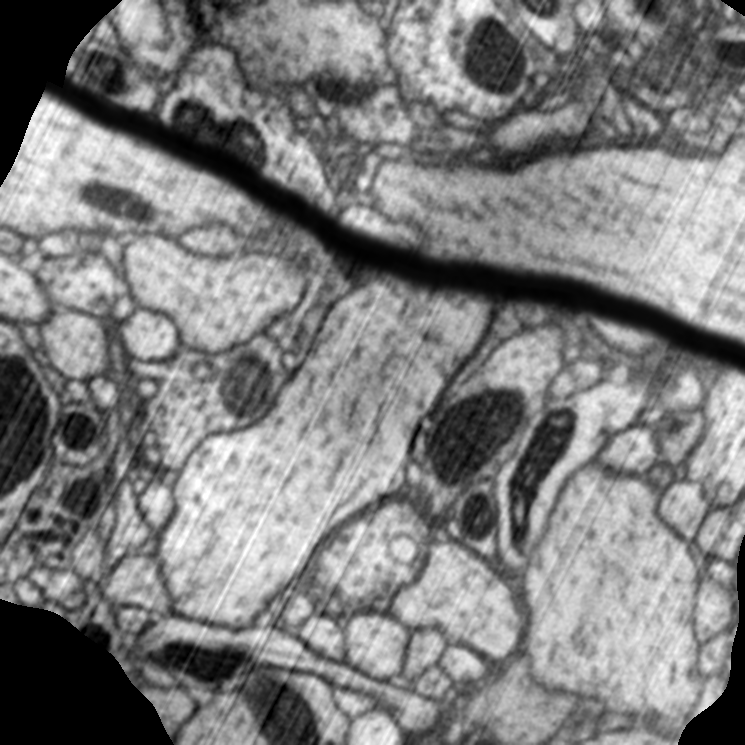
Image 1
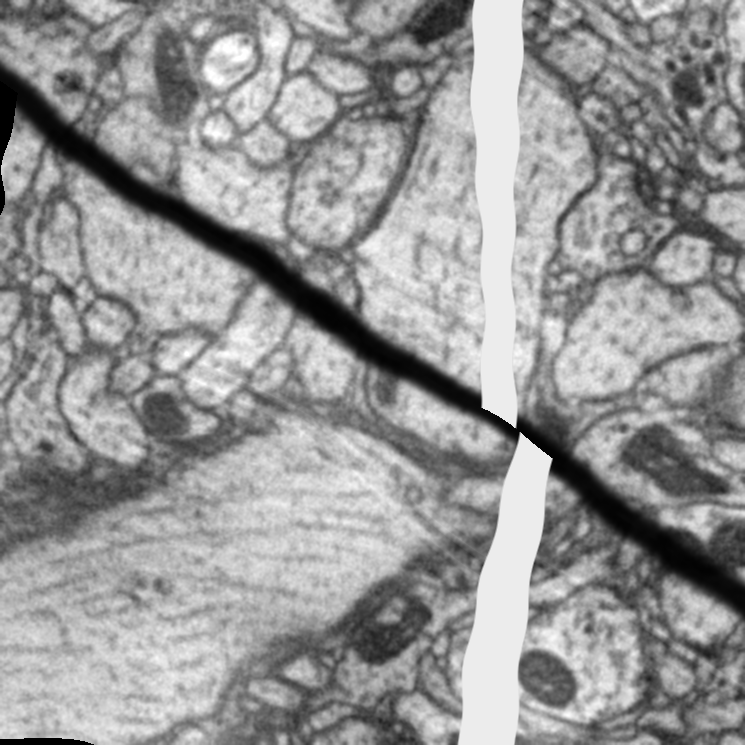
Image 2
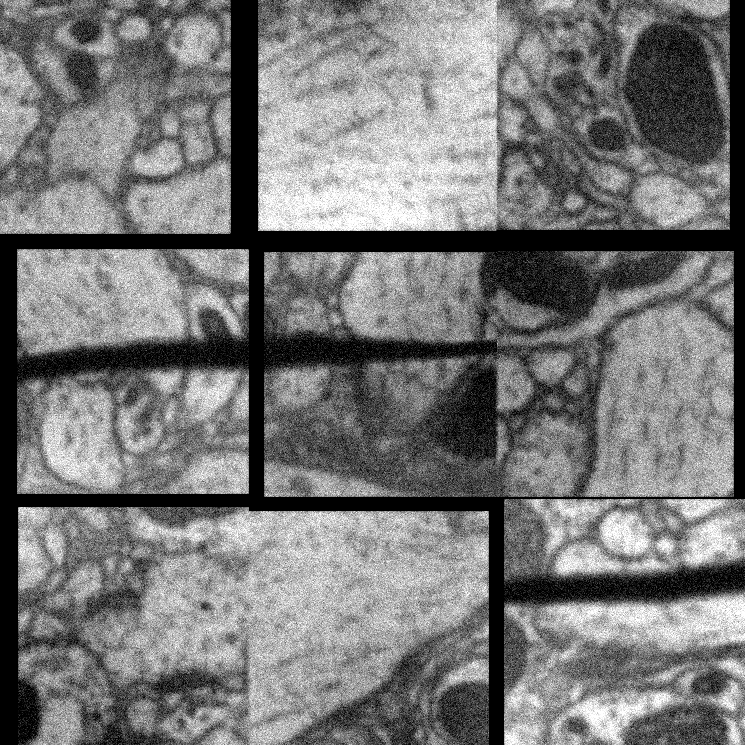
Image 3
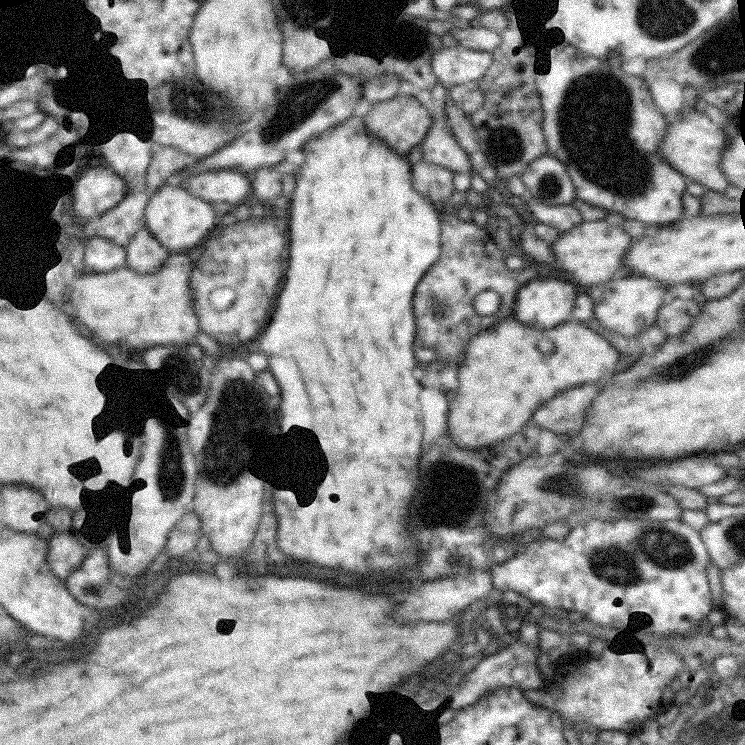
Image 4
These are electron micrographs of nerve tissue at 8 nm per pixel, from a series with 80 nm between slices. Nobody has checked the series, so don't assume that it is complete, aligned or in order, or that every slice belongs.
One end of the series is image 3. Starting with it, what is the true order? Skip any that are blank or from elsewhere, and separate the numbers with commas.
3, 1, 4, 2

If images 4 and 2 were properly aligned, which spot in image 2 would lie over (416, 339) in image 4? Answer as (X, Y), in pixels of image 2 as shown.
(551, 269)

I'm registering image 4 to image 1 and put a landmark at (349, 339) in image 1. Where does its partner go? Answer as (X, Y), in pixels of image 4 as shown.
(388, 411)

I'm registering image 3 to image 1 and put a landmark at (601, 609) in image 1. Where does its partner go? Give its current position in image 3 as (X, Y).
(105, 304)

